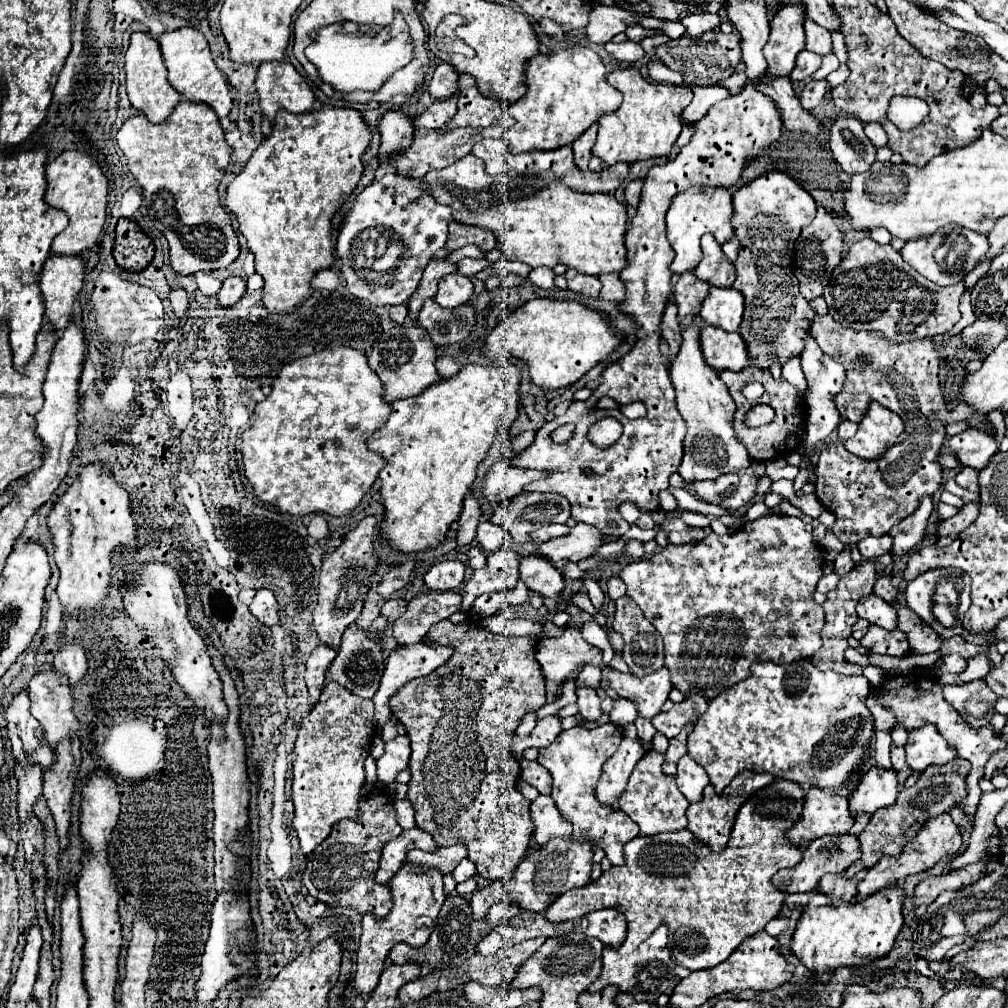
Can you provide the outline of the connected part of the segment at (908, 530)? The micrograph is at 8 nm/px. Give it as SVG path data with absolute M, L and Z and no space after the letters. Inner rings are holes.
M926 497L922 499L914 515L908 515L906 519L902 519L902 523L898 523L898 527L894 527L894 531L890 531L894 539L894 545L892 545L894 557L902 557L904 553L910 553L924 539L930 513L932 513L932 497Z

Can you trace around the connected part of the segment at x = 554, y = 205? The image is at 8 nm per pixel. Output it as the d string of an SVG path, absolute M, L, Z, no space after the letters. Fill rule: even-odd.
M472 153L458 159L456 163L428 171L424 177L428 185L428 193L436 199L436 203L450 205L454 221L494 231L498 249L502 257L508 261L522 261L530 267L550 267L554 269L558 263L564 263L568 269L576 269L586 275L602 275L620 271L626 265L624 255L624 233L628 223L628 213L622 203L616 201L614 195L604 193L578 193L570 187L562 185L560 179L552 171L530 173L530 175L488 175L484 171L484 161L474 157Z

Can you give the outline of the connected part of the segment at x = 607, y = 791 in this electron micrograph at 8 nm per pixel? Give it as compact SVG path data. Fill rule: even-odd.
M624 737L616 753L604 763L600 781L596 785L596 799L600 805L616 805L618 797L626 791L628 777L638 763L638 759L644 755L644 749L638 741Z

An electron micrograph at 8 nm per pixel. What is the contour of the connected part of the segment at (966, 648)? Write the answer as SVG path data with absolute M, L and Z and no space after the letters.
M954 637L954 639L946 639L946 641L942 641L942 647L940 647L940 655L948 655L948 653L958 653L958 655L962 655L962 657L974 657L974 655L978 655L978 653L982 653L982 651L988 651L990 647L980 647L980 645L974 645L974 643L970 643L970 641L966 641L964 637Z

